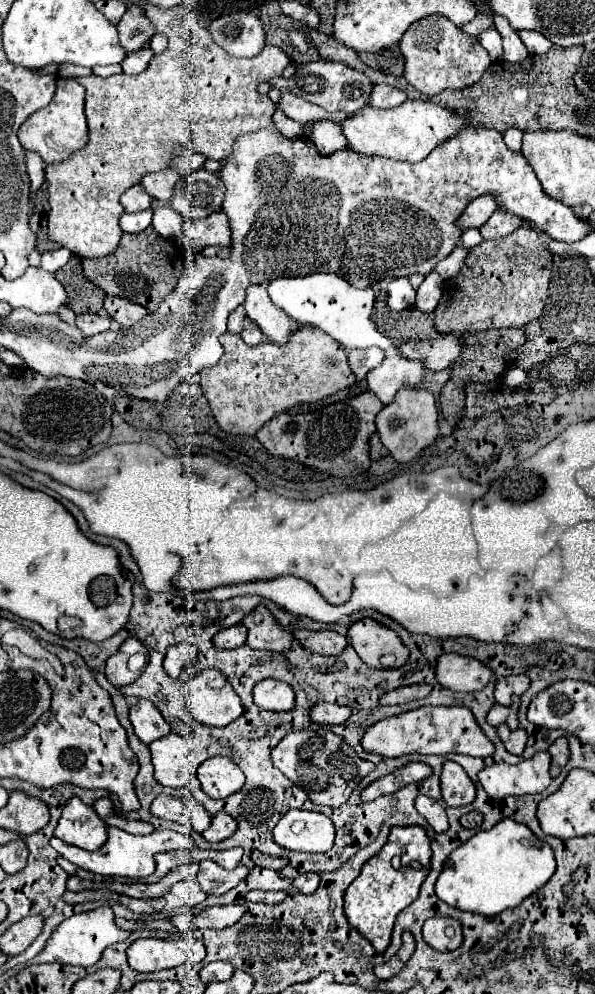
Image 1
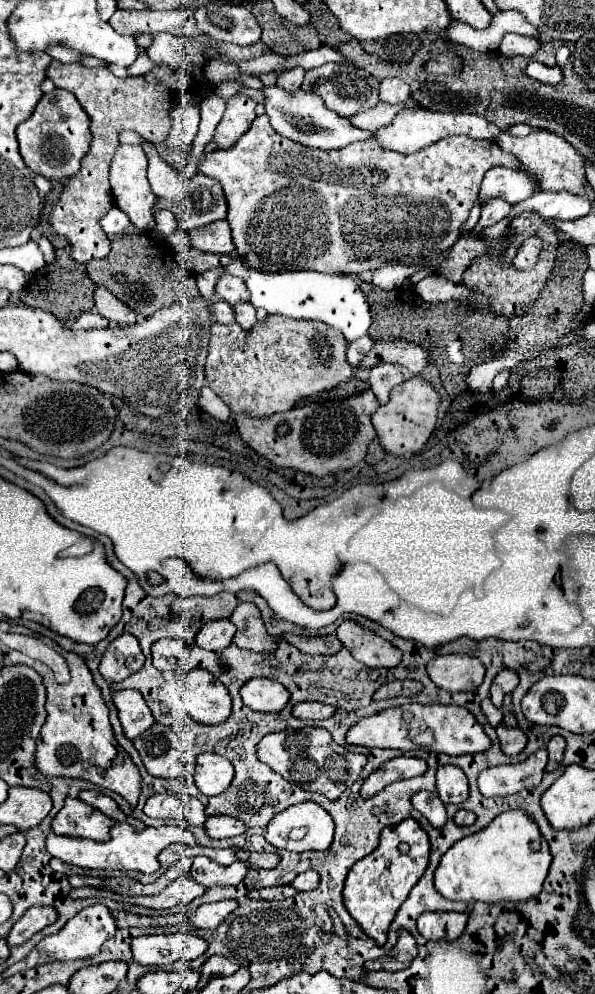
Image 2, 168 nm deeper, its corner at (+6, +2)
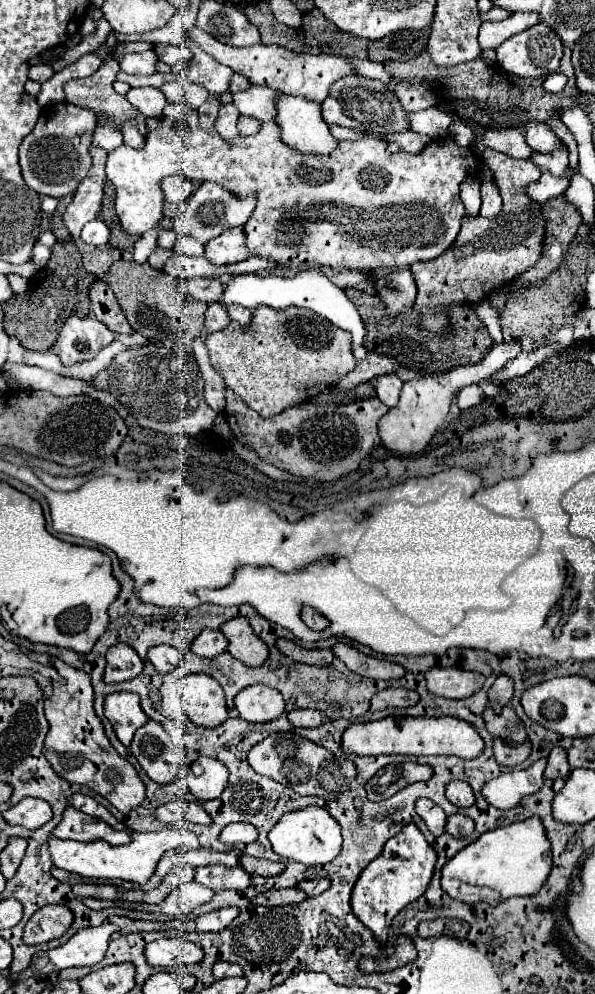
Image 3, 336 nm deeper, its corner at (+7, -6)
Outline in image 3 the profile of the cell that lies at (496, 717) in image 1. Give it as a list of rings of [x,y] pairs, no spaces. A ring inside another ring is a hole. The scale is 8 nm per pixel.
[[[491,708],[485,710],[485,722],[491,736],[503,738],[507,744],[521,744],[525,740],[525,728],[519,722],[513,708],[503,708],[501,714],[495,714]]]

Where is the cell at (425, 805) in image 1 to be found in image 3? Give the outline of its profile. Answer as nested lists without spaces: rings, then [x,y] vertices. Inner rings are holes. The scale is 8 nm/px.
[[[419,798],[415,810],[417,810],[417,814],[423,818],[423,822],[427,824],[427,828],[429,828],[431,834],[441,836],[441,834],[445,832],[447,814],[445,814],[443,808],[439,808],[435,802],[431,802],[429,798]]]

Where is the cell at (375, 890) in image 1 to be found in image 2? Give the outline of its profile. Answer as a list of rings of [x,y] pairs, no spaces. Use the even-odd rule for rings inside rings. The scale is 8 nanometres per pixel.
[[[406,818],[396,826],[384,828],[380,834],[378,848],[352,866],[342,892],[344,906],[350,912],[350,916],[360,924],[364,934],[368,934],[376,944],[384,946],[386,932],[390,922],[394,920],[394,914],[398,912],[400,904],[408,898],[410,890],[414,888],[414,884],[420,880],[428,866],[428,854],[430,854],[428,834],[420,828],[416,820]],[[400,842],[410,844],[408,854],[398,852]]]

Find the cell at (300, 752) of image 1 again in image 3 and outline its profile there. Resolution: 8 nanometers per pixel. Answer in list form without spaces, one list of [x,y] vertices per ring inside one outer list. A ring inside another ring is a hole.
[[[275,732],[261,742],[257,742],[249,754],[247,762],[257,774],[263,774],[301,796],[321,796],[325,800],[335,800],[339,794],[349,790],[351,780],[357,776],[355,764],[345,758],[335,758],[327,748],[295,734],[295,732]]]

